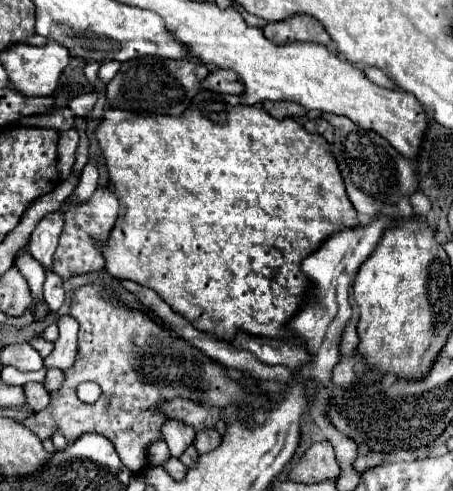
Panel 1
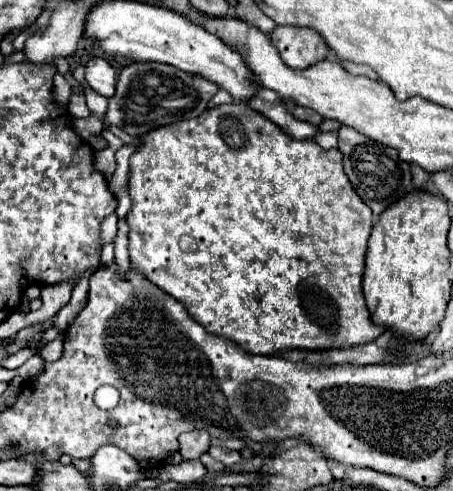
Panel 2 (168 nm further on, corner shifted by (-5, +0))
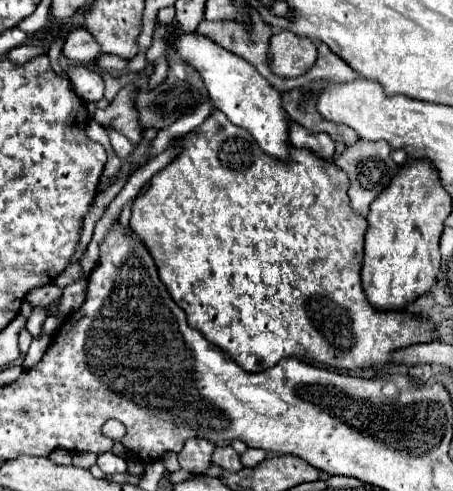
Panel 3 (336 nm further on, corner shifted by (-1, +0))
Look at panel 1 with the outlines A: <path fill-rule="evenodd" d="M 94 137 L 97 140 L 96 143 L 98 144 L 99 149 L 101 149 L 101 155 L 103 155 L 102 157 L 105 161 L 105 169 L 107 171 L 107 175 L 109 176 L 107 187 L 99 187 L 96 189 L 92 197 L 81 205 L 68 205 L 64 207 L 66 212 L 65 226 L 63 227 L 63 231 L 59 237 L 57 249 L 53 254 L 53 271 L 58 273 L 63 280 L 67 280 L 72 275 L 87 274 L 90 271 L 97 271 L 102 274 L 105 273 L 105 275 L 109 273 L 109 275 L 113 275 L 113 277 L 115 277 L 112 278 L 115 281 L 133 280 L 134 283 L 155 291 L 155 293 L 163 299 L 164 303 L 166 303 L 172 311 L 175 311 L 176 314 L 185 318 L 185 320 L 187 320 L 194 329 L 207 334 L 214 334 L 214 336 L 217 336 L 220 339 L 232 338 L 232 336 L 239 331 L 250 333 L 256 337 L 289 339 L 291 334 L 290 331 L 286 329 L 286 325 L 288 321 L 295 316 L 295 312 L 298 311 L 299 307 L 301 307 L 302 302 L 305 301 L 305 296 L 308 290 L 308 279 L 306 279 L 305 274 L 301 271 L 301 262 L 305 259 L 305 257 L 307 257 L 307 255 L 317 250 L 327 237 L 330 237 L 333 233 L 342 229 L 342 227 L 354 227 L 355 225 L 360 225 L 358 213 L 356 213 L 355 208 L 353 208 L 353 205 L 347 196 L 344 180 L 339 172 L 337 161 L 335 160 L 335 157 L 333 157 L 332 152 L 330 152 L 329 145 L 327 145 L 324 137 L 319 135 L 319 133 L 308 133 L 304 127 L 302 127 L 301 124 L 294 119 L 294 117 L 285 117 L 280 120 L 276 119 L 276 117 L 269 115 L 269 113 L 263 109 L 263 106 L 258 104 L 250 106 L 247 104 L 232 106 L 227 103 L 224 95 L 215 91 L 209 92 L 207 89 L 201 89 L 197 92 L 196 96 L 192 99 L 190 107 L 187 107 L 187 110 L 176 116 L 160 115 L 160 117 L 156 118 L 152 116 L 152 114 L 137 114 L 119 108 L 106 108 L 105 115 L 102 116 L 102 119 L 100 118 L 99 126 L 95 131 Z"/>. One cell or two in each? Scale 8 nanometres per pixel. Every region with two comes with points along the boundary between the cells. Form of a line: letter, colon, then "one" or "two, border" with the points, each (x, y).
A: two, border (107, 186), (118, 201), (118, 212), (107, 237), (95, 244), (104, 258), (104, 272)

